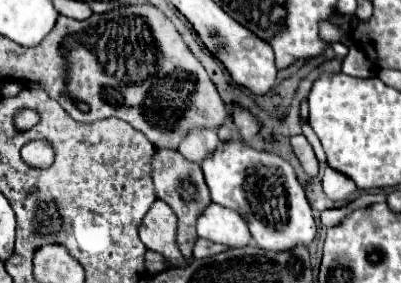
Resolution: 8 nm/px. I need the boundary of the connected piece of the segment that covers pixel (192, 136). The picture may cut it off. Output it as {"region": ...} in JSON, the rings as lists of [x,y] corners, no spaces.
{"region":[[[192,128],[180,142],[178,150],[180,154],[184,154],[186,158],[190,158],[192,162],[200,162],[202,158],[206,158],[206,154],[210,154],[210,150],[214,150],[214,146],[218,146],[218,136],[214,130],[208,128]]]}

